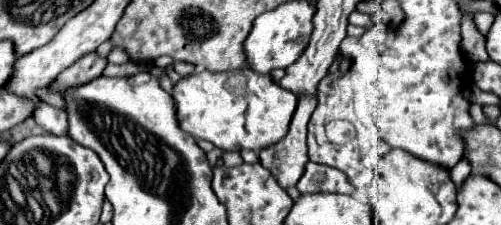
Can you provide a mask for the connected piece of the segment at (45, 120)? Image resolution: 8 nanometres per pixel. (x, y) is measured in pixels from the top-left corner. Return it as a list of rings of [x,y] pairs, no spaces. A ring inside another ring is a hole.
[[[40,103],[34,111],[36,123],[52,135],[68,135],[68,117],[66,111],[60,111],[48,103]]]

